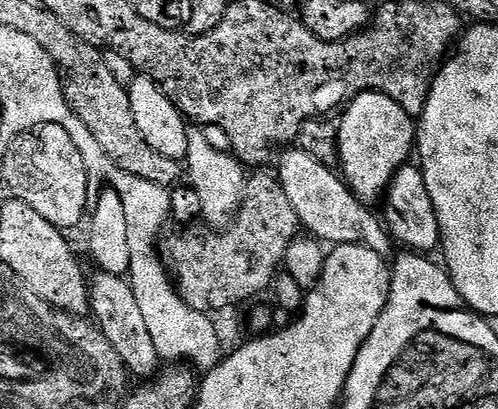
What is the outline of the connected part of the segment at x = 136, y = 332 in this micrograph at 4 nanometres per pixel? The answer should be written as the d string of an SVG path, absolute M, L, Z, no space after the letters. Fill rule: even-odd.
M97 271L96 277L91 277L90 291L88 294L88 308L96 311L94 317L100 332L118 350L122 358L124 367L129 373L136 372L155 373L158 368L160 356L158 350L154 348L153 339L150 338L149 328L147 328L141 307L138 306L137 299L134 298L134 290L131 289L129 281L124 276L114 276L110 273Z

